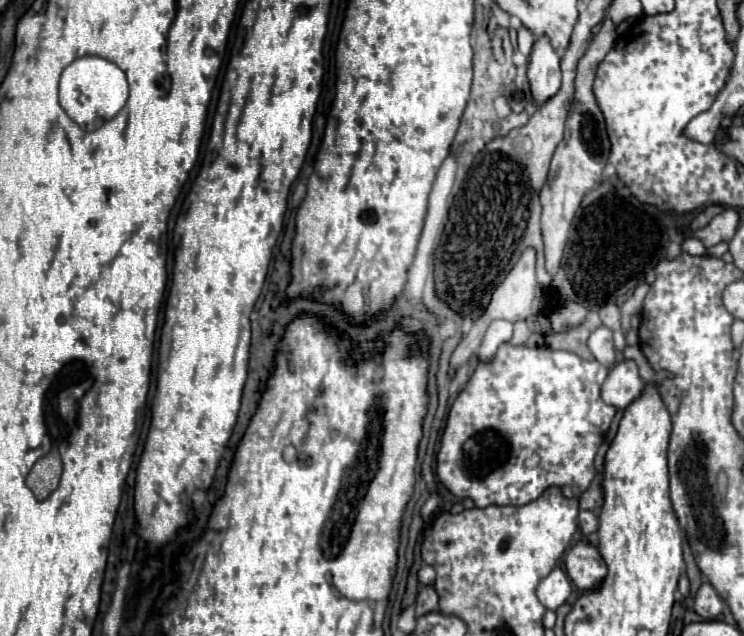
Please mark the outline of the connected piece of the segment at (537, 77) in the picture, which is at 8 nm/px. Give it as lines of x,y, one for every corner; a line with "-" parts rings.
537,36
537,40
533,42
533,50
529,54
527,78
537,104
543,104
551,96
555,96
555,92
561,86
559,56
547,36

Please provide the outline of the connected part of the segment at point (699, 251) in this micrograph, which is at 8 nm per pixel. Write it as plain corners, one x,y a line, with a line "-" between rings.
683,236
681,240
681,250
693,254
693,256
703,256
705,254
705,246
699,238
693,238
693,236

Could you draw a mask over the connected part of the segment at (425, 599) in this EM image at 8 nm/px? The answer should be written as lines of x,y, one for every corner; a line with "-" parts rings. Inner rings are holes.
421,586
419,588
419,594
417,594
417,602
415,602
415,616
423,616
423,614
429,614
429,612
435,612
437,610
437,594
431,586

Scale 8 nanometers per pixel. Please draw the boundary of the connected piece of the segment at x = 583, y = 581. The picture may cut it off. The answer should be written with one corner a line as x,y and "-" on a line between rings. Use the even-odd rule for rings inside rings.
577,542
569,550
565,558
565,566
569,578
577,584
581,592
595,590
603,582
603,576
607,576
607,566
599,550
585,542

